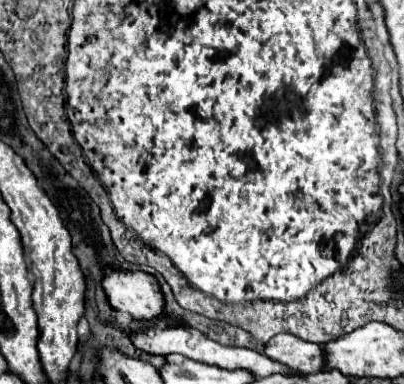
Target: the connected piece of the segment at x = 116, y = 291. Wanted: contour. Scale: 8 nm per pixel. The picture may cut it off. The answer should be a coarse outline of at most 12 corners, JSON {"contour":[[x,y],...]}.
{"contour":[[103,267],[113,309],[139,321],[163,313],[161,287],[145,271]]}

